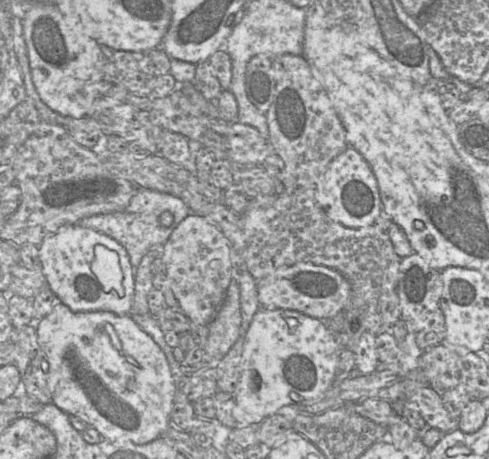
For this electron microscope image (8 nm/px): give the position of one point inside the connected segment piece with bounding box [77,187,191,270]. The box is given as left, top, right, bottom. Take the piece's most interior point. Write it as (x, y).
(137, 228)

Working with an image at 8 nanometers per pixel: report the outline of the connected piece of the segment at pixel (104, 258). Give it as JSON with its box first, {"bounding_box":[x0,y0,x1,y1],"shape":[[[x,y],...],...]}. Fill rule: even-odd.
{"bounding_box":[91,245,124,297],"shape":[[[96,245],[94,247],[94,258],[91,262],[91,271],[105,292],[114,290],[119,297],[124,296],[123,273],[116,252],[103,245]]]}

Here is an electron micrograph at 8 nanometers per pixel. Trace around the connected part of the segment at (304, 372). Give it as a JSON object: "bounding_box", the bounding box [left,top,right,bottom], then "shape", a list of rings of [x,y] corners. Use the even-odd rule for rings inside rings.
{"bounding_box":[216,308,337,426],"shape":[[[259,308],[250,323],[245,337],[240,336],[217,363],[216,381],[219,391],[233,394],[233,418],[237,426],[256,426],[274,415],[283,406],[299,406],[316,402],[334,383],[337,345],[322,320],[295,310]]]}

